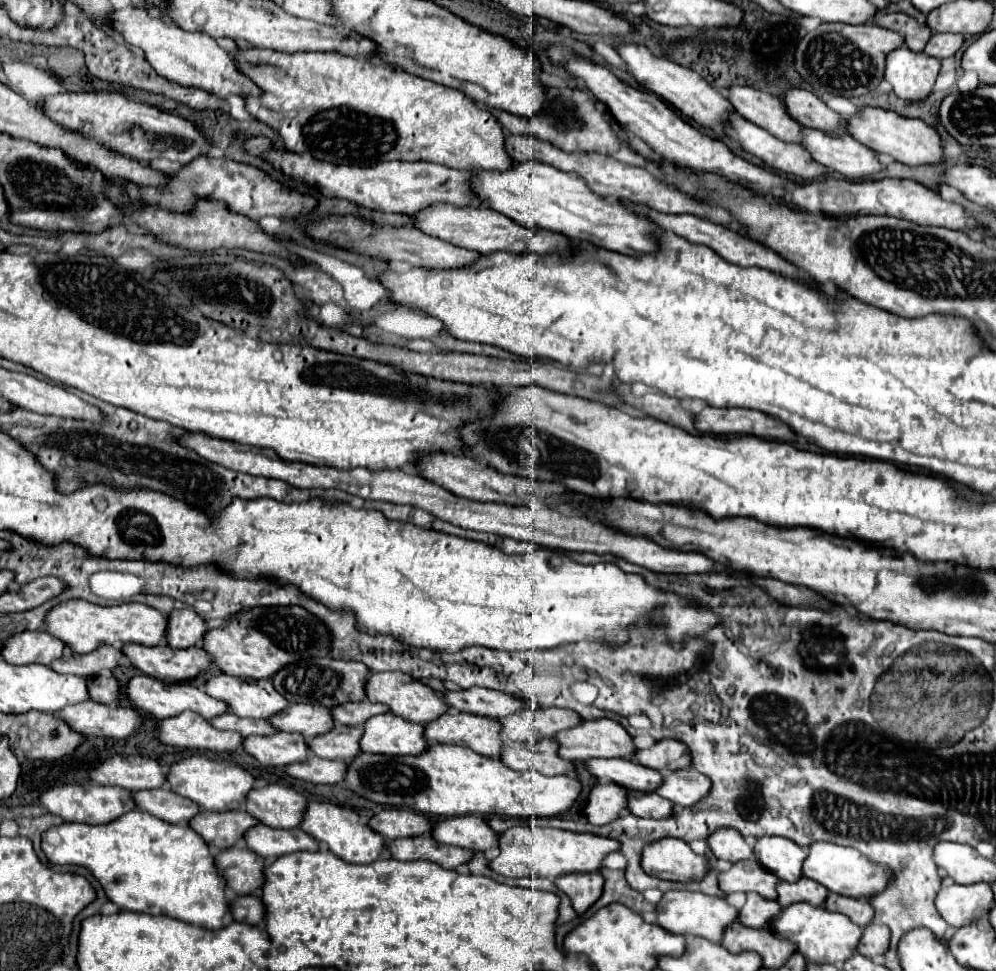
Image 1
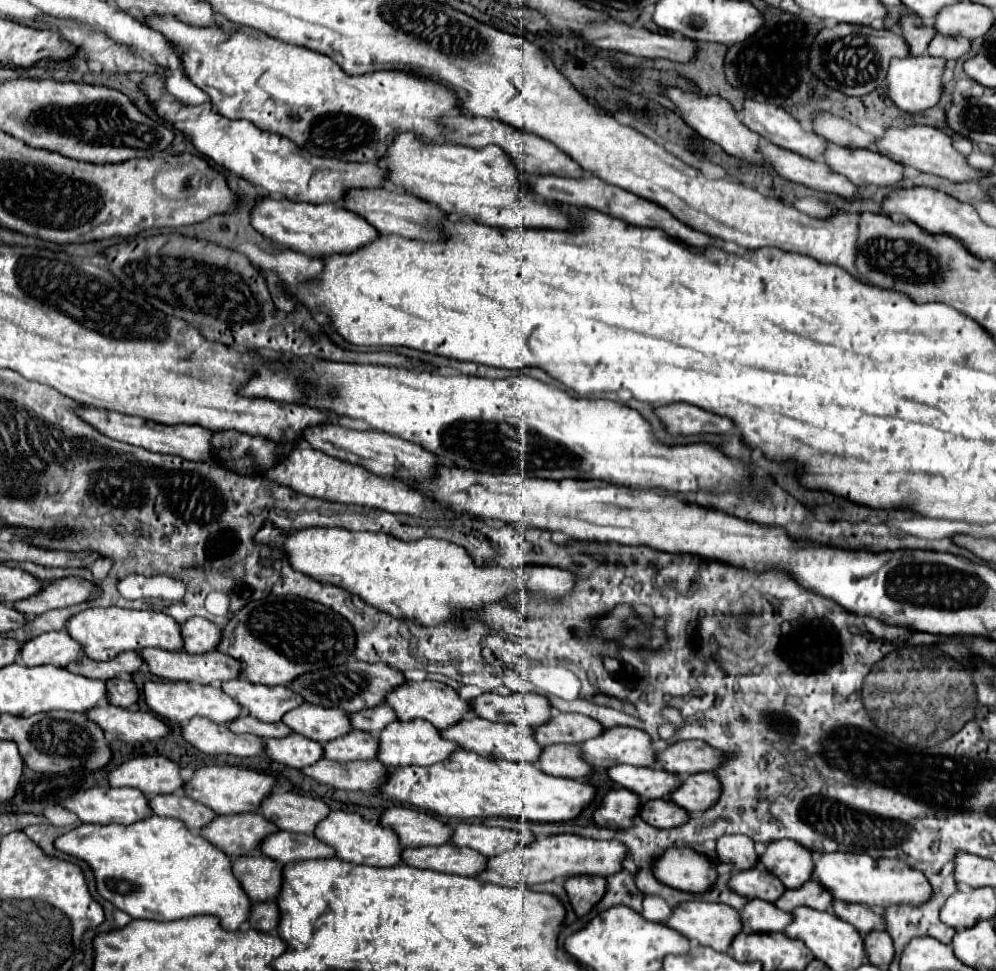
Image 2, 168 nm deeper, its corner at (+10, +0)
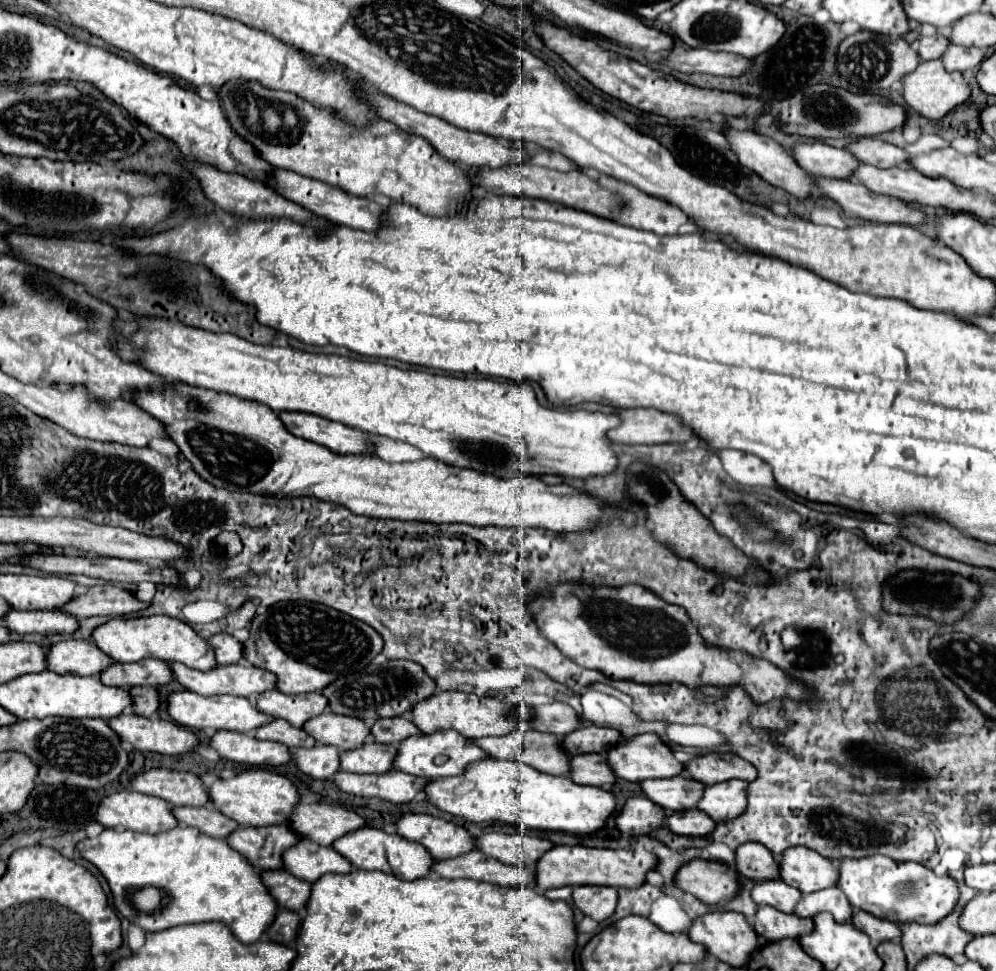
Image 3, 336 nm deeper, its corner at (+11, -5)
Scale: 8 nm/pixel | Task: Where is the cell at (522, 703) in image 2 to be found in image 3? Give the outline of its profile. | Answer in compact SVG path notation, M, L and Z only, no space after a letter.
M552 702L546 706L534 708L532 728L538 732L548 732L548 734L562 738L568 732L576 730L580 724L582 724L582 720L576 714L576 710L564 702Z

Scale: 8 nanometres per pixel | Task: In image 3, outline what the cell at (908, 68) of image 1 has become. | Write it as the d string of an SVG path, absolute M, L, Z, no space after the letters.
M930 60L922 62L912 74L904 76L904 100L910 108L920 112L926 118L938 120L946 116L956 106L964 104L970 98L970 86L964 82L964 76L960 72L946 72L942 60Z

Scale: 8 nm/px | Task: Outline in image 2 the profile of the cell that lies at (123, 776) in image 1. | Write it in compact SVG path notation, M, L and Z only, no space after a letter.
M161 755L127 759L119 767L111 769L107 779L111 787L135 787L147 797L173 793L175 789L183 787L177 765Z

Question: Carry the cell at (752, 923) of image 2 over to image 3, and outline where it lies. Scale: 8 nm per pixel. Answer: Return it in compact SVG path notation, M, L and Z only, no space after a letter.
M760 906L754 920L754 930L766 942L776 942L784 938L800 938L804 934L810 934L814 930L814 920L800 918L796 914L784 914L772 906Z

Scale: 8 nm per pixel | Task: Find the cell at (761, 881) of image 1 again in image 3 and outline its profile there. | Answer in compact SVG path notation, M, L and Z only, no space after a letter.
M780 878L766 880L764 884L754 886L754 890L752 890L752 900L758 906L768 904L768 906L772 906L780 912L788 912L788 914L794 912L800 898L802 898L802 894L796 888L784 884L784 880L780 880Z

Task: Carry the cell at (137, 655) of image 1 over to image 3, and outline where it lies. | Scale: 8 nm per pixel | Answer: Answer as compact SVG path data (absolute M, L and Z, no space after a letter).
M242 660L240 664L234 664L234 666L218 666L214 670L208 670L208 672L202 672L202 670L192 670L180 662L174 662L170 664L176 680L186 686L188 690L196 692L196 694L202 694L202 696L214 696L214 694L234 694L234 696L258 696L262 692L268 692L268 690L274 690L276 684L278 684L278 678L268 672L268 670L260 670L256 666L252 666L248 660Z

